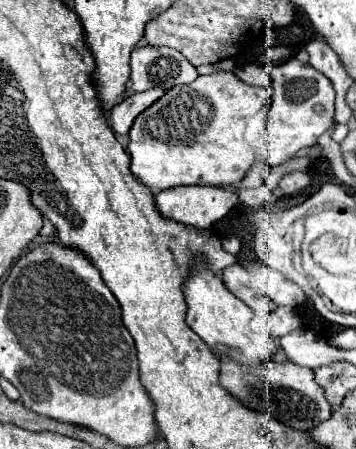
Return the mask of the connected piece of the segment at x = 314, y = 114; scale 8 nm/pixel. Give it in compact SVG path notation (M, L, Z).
M296 57L282 65L272 66L274 99L270 107L268 127L260 137L258 157L266 159L272 167L288 161L298 149L312 147L318 137L334 123L334 87L326 75L316 71L310 63L300 63Z

